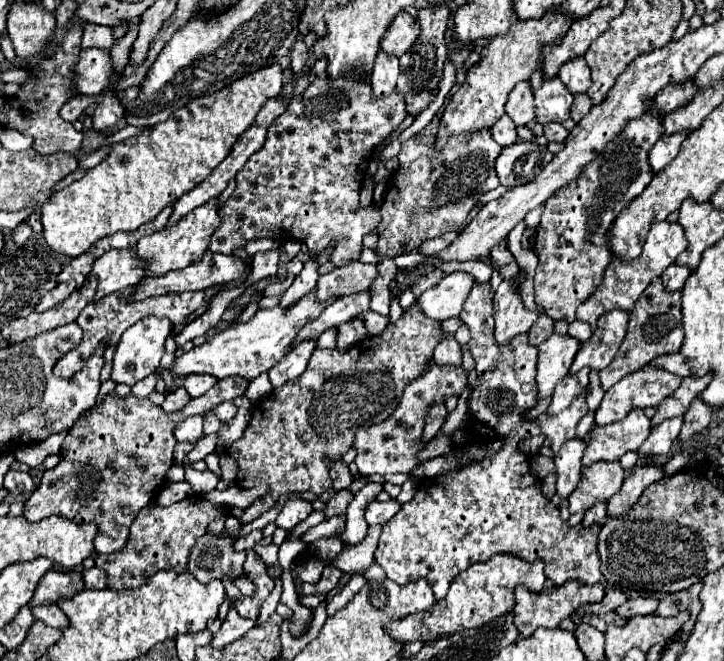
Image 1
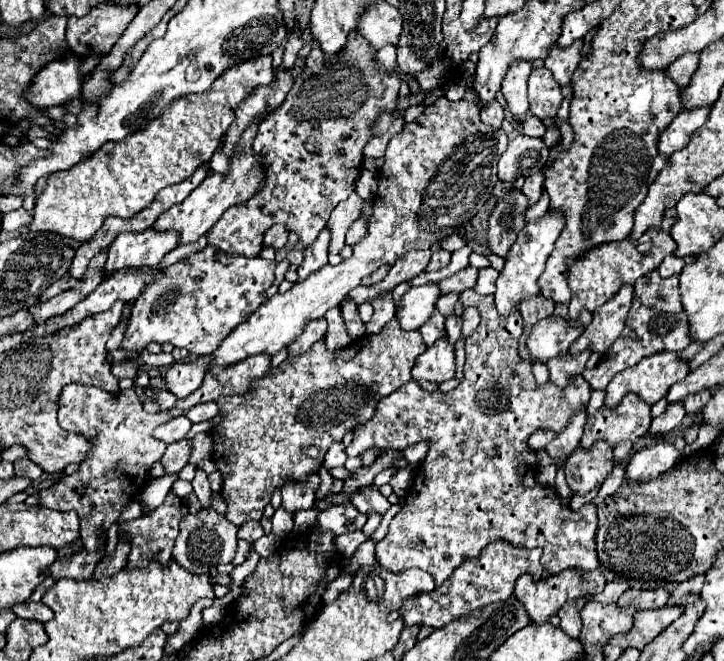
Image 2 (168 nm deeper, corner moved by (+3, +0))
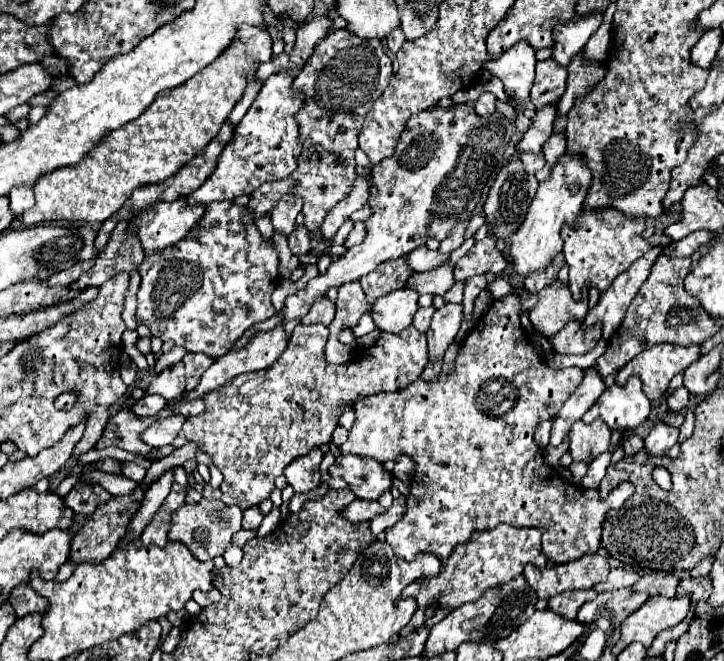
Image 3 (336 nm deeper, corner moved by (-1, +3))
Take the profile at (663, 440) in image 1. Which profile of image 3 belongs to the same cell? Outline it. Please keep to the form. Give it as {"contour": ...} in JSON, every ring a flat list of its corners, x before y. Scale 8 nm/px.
{"contour":[[685,387,675,389,673,395,669,395,669,399,667,399,667,405,669,405,669,411,671,413,683,411,687,407,687,403,689,403,689,391]]}

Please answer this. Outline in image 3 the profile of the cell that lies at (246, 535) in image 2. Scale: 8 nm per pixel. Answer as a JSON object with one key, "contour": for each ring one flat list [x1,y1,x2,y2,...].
{"contour":[[249,507,249,509,243,511,243,529,257,531,261,521,263,521,263,513,261,513,259,507]]}

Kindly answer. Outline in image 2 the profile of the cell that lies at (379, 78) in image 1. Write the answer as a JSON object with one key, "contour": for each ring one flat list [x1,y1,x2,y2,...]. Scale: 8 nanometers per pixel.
{"contour":[[387,44,381,50,377,50,377,60,383,66,387,66,389,70,393,70,393,66,397,66,397,62,395,62,395,46,393,44]]}

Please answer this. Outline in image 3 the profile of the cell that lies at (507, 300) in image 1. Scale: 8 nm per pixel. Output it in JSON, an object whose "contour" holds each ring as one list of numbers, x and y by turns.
{"contour":[[563,155,561,161,553,167,551,179,545,183,539,183,537,195,531,201,531,207,527,211,523,225,517,229,515,235,511,235,511,239,507,239,511,271,515,275,527,277,527,275,551,265,555,255,563,251,563,241,561,241,559,233,565,225,571,225,571,227,575,225,589,185,591,185,591,171,587,169,583,157,579,157,579,155,575,155,575,157]]}

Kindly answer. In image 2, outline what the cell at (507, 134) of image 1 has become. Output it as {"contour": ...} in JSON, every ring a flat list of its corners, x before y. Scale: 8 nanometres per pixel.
{"contour":[[493,100,491,104,485,104,481,106,481,120,489,126,495,126,495,128,501,128,501,122,503,122,503,108,497,100]]}

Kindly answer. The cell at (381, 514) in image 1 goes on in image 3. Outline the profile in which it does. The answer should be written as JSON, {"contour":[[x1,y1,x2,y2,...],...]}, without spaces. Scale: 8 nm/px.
{"contour":[[341,455,331,465,329,473,333,477,343,477,357,499,377,501,381,493,391,487,391,473,387,473,383,465,371,457]]}

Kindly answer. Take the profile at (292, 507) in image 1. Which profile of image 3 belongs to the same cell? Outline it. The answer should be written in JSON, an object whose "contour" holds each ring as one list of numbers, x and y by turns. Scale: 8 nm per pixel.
{"contour":[[315,449,309,455,295,459,295,463,291,463,285,469,287,483,295,489,295,493,309,493,311,489,319,487,319,483,321,483,319,463,321,461,323,461,323,453,319,449]]}

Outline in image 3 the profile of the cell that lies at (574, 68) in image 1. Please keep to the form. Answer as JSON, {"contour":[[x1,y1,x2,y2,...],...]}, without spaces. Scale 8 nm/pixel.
{"contour":[[595,13,593,17,583,17,583,19,573,19,567,25,559,25,553,29,553,55,551,59,555,59,559,65,567,67,571,63,571,59,583,49,583,45,587,43,587,39,599,29,603,17,599,13]]}

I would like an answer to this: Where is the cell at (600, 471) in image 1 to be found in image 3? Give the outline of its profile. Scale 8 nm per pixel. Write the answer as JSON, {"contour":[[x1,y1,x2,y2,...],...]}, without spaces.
{"contour":[[595,419,593,423,585,425,583,421,577,421,571,427,569,433,569,453,575,463,591,463,595,457,605,453,609,449,609,437,611,431,601,419]]}

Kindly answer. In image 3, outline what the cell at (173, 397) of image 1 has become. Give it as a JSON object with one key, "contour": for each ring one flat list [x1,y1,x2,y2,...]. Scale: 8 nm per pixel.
{"contour":[[145,395,143,399,139,399,133,407,133,413,139,415,139,417,145,417,145,415,155,415,159,413,163,407,167,407,167,399,163,399,161,395]]}

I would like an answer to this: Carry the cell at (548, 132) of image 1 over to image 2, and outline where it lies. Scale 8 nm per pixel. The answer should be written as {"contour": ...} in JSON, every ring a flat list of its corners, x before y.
{"contour":[[525,116,523,120,521,120,521,132,525,134,525,136,533,136,533,138,541,138,543,134,545,134,545,126,541,124,541,120,539,118,535,118,535,116]]}

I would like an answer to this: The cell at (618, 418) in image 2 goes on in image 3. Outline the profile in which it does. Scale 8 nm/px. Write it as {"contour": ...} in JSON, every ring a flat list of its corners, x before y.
{"contour":[[629,377,623,387,607,387,595,405,583,415,583,423,603,419,611,431,631,431,647,421,651,401,641,389,639,377]]}

